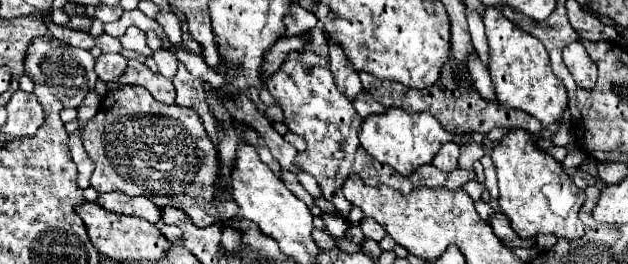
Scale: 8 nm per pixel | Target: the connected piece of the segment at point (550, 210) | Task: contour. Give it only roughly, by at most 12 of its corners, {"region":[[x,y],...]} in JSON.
{"region":[[532,135],[490,153],[500,209],[522,239],[584,235],[584,191]]}

